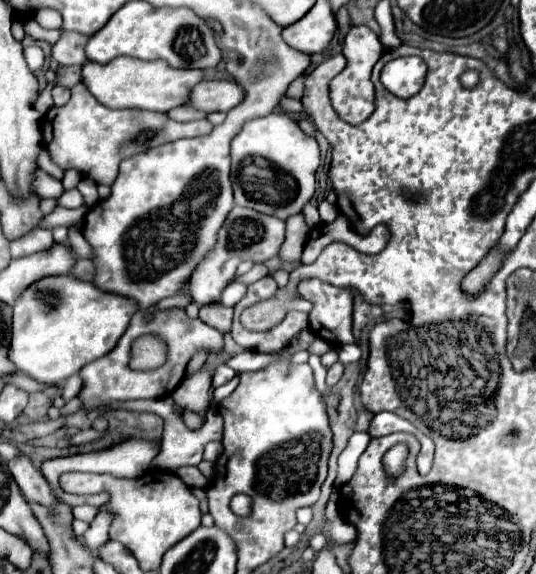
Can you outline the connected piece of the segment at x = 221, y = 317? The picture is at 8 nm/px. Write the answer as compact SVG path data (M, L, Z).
M215 304L215 306L203 306L199 310L199 318L217 328L221 334L227 334L231 330L231 320L233 320L233 308L223 308L223 304Z

